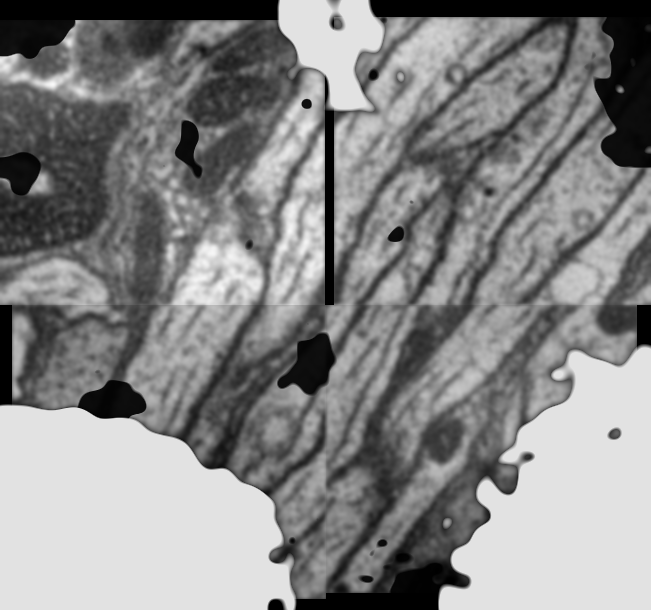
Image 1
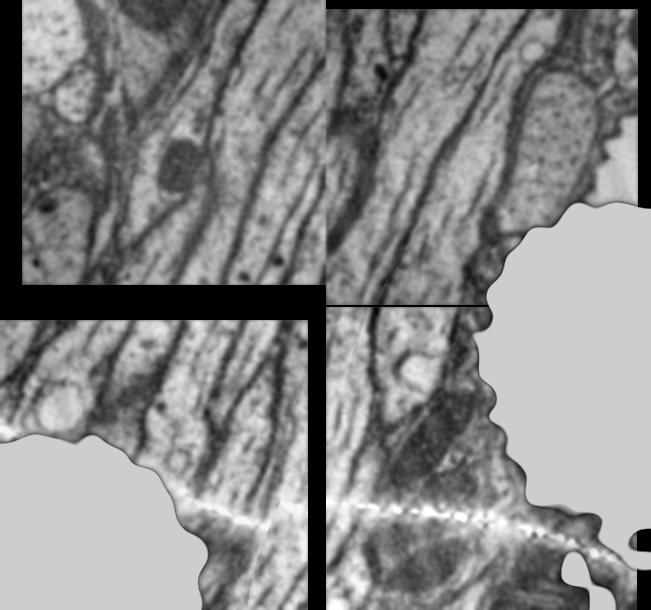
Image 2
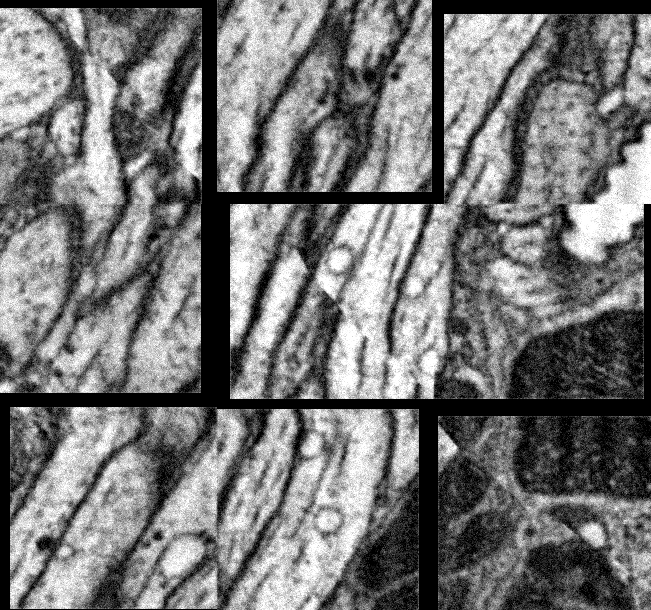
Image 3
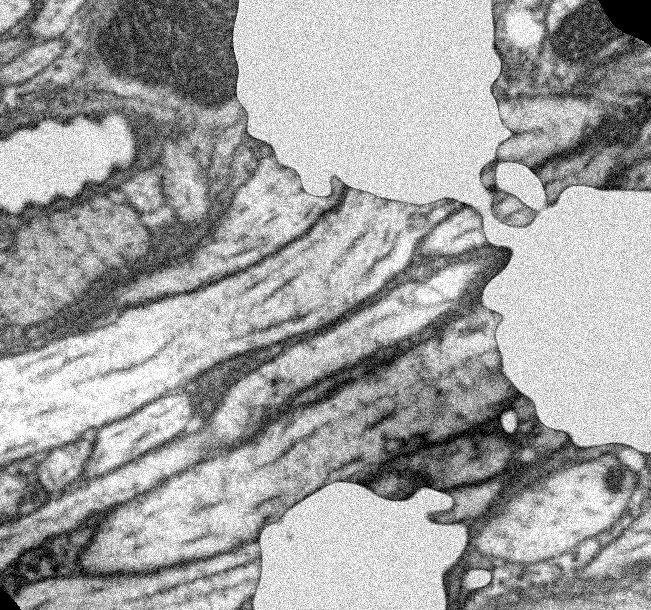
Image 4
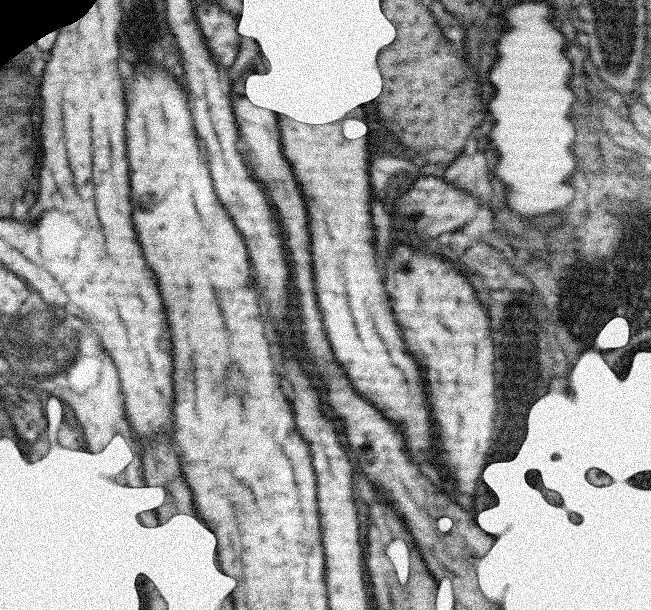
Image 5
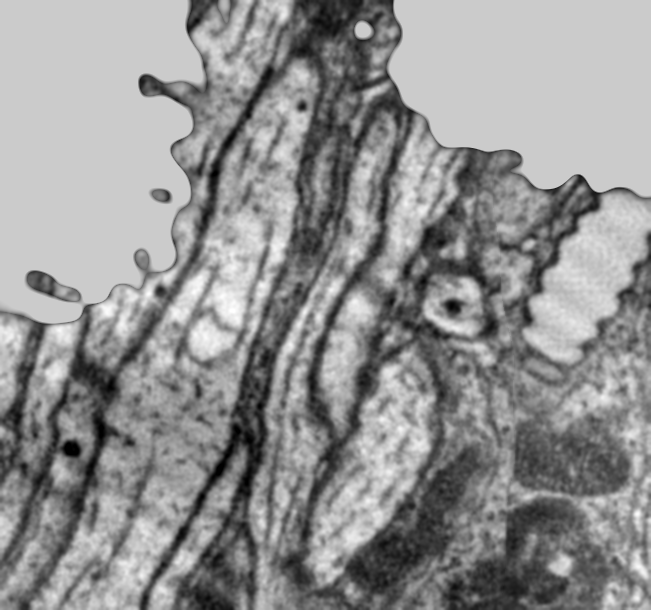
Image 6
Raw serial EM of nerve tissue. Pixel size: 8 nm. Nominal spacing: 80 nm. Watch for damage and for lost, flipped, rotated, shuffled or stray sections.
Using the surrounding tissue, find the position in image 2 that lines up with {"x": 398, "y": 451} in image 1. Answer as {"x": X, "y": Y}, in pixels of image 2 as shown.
{"x": 219, "y": 145}

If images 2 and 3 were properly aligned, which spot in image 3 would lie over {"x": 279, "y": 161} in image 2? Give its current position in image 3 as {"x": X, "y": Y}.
{"x": 255, "y": 147}

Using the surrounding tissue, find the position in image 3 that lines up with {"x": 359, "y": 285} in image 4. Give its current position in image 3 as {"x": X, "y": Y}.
{"x": 341, "y": 348}

